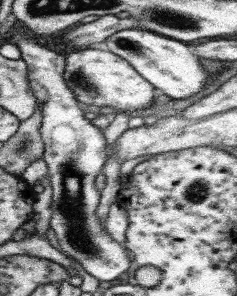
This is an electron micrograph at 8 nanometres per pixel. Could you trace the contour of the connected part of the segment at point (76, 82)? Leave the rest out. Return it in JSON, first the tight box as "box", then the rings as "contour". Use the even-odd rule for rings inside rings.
{"box":[62,48,157,112],"contour":[[[81,48],[63,58],[65,67],[62,73],[67,87],[71,88],[76,100],[97,107],[112,107],[119,112],[139,111],[149,107],[157,91],[145,81],[124,59],[110,51]]]}

